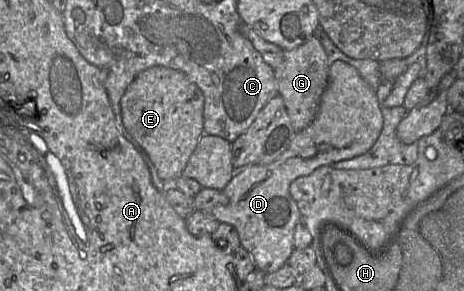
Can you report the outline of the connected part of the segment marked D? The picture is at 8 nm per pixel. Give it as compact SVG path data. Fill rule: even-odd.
M335 61L329 67L328 83L313 121L295 133L288 149L274 161L236 170L222 190L228 204L214 207L210 215L237 230L240 244L251 254L256 269L265 273L277 271L287 263L294 249L294 230L301 219L297 203L289 192L291 182L320 166L366 153L378 139L382 127L381 104L375 91L357 69Z

